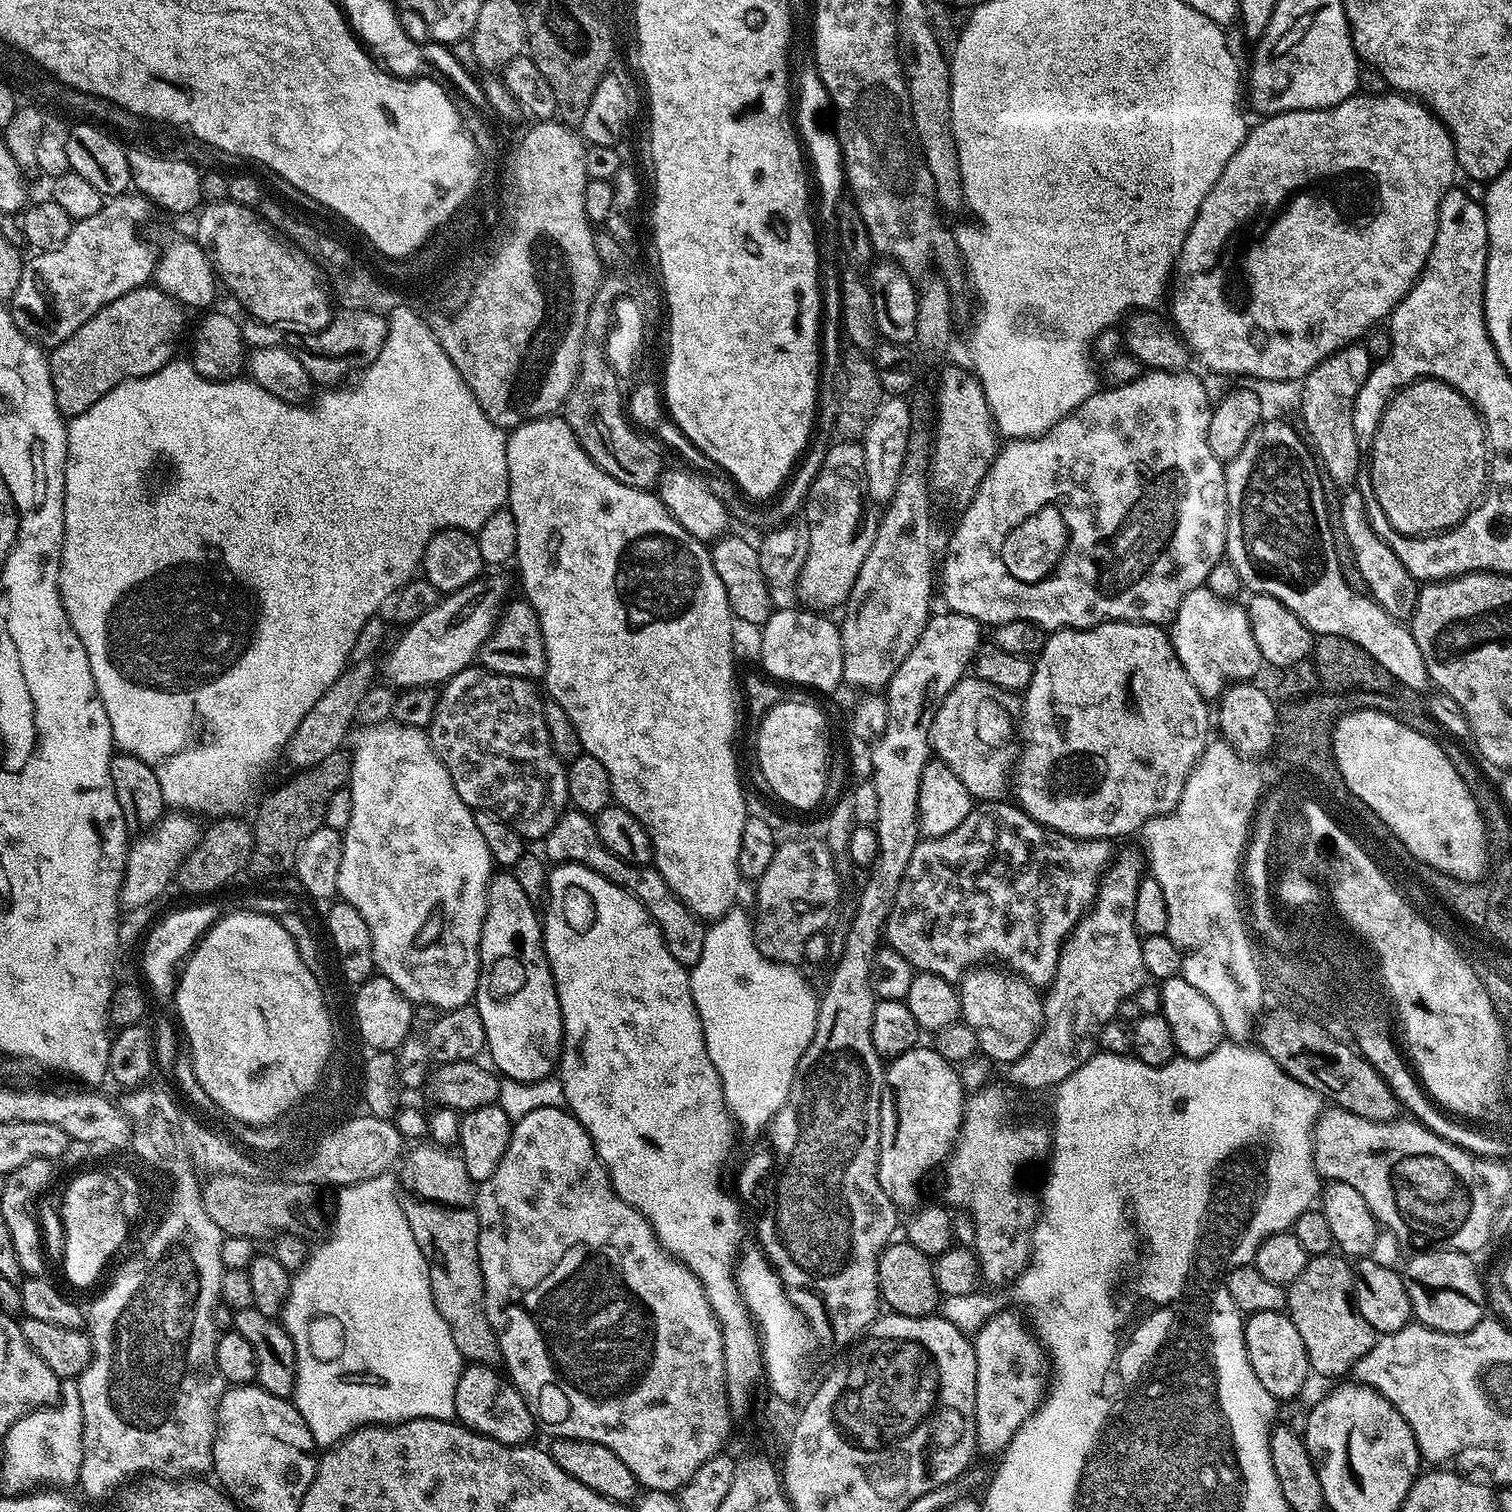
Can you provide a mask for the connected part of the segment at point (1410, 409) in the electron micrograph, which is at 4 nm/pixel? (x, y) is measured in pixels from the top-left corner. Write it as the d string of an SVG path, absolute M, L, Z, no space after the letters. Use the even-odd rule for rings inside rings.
M1432 377L1416 380L1393 396L1368 455L1378 504L1390 524L1407 536L1452 528L1487 489L1490 449L1483 420L1460 391Z

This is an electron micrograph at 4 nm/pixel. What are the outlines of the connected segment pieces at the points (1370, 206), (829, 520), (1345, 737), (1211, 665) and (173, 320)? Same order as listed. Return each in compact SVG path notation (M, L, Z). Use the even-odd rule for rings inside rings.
M1357 94L1349 100L1335 104L1332 108L1315 108L1309 112L1279 112L1276 116L1265 116L1249 127L1248 135L1238 146L1238 150L1226 162L1218 182L1206 194L1206 198L1200 207L1200 213L1190 226L1186 242L1182 246L1180 256L1174 265L1174 283L1170 288L1170 300L1172 296L1171 323L1176 332L1187 347L1187 351L1197 356L1212 372L1225 372L1228 376L1250 376L1253 381L1258 379L1280 379L1303 381L1314 366L1327 356L1335 354L1339 348L1346 348L1349 344L1359 341L1365 334L1373 331L1380 319L1391 317L1392 311L1400 305L1404 295L1416 284L1420 272L1426 266L1430 250L1434 246L1436 237L1436 223L1438 222L1438 206L1442 198L1453 187L1455 176L1458 176L1456 151L1452 135L1444 124L1433 116L1425 105L1415 98L1409 98L1403 94L1385 94L1382 96L1366 96ZM1298 150L1340 150L1340 160L1354 160L1354 166L1362 166L1366 170L1356 168L1344 168L1328 174L1314 176L1294 188L1290 188L1280 200L1274 204L1264 204L1262 208L1254 210L1250 216L1246 216L1242 222L1238 222L1238 196L1250 188L1254 192L1256 188L1256 164L1266 166L1280 162L1280 158L1296 158Z
M839 443L825 451L825 460L809 486L802 507L803 519L811 522L808 526L810 550L800 577L796 579L794 592L800 595L799 603L805 609L821 614L831 613L831 608L839 609L846 604L862 562L870 553L878 525L864 478L863 443Z
M1365 706L1345 711L1336 721L1332 730L1332 756L1346 786L1370 806L1414 858L1455 879L1483 881L1484 871L1490 868L1490 833L1466 782L1458 770L1454 770L1437 741L1426 738L1403 719L1385 712L1375 712L1371 706Z
M1206 586L1195 588L1182 598L1176 619L1170 625L1172 649L1178 654L1198 694L1208 702L1215 701L1225 688L1237 682L1251 681L1262 665L1258 642L1254 642L1254 634L1250 630L1248 613L1238 605L1217 598Z
M157 286L135 288L122 294L122 298L103 304L89 320L78 326L73 336L51 349L48 356L48 369L60 415L65 418L81 416L86 410L90 410L90 406L94 406L94 402L110 394L110 390L114 390L114 386L122 381L142 378L162 370L162 366L169 364L177 355L176 343L184 332L184 313L185 309L179 301Z

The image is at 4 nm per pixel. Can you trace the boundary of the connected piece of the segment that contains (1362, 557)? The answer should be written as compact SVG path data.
M1348 490L1344 496L1344 501L1340 504L1340 524L1338 520L1338 528L1344 531L1344 536L1348 539L1348 544L1352 547L1352 556L1356 559L1355 571L1364 580L1364 588L1367 595L1371 596L1377 604L1382 606L1382 610L1386 610L1386 614L1390 614L1398 621L1404 622L1411 617L1416 611L1416 598L1418 595L1418 582L1406 570L1406 566L1402 566L1402 562L1398 562L1398 554L1394 554L1394 550L1390 550L1390 546L1385 540L1379 536L1374 530L1374 526L1368 517L1368 511L1364 508L1362 502L1362 494L1358 490Z

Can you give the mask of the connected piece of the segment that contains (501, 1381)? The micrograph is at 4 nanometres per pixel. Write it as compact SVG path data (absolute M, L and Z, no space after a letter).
M469 1363L458 1378L458 1390L454 1390L455 1419L464 1427L489 1436L499 1444L524 1446L529 1443L532 1431L537 1431L536 1420L530 1414L522 1394L514 1387L511 1380L496 1373L495 1367L486 1364Z

